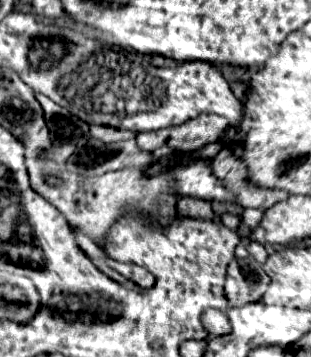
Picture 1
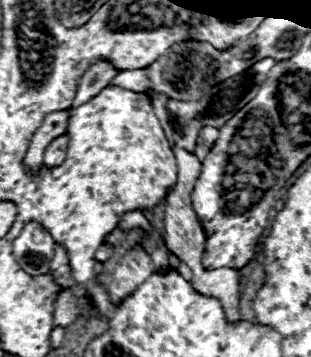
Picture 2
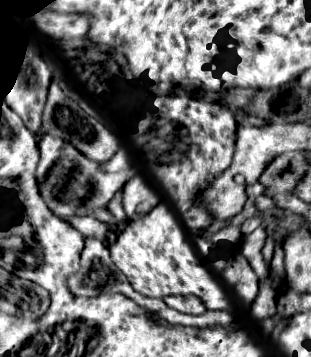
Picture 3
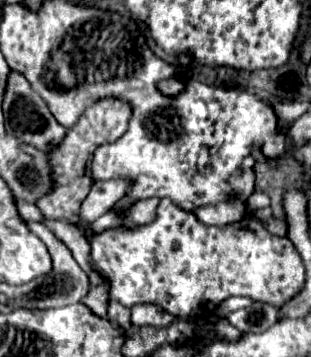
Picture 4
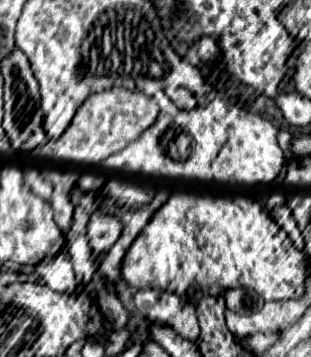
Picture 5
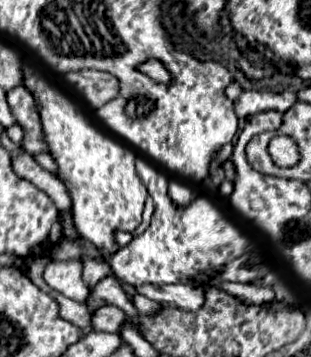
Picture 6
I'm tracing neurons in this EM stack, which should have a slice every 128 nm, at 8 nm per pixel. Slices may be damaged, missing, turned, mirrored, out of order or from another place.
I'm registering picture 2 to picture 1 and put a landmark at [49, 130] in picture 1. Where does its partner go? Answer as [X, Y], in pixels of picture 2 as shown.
[221, 86]

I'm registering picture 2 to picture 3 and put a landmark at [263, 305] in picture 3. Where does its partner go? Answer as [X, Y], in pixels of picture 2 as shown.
[58, 275]

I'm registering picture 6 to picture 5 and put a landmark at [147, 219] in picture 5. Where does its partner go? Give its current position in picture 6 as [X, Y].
[141, 228]

